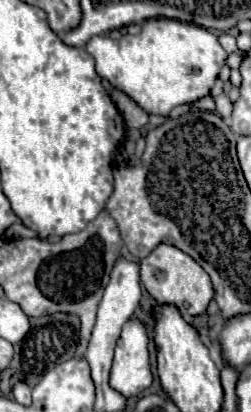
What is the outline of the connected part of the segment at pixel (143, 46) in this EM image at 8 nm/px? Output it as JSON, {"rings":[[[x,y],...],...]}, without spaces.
{"rings":[[[171,18],[145,20],[137,36],[125,34],[119,40],[93,36],[85,50],[95,58],[97,74],[101,78],[125,92],[147,114],[157,116],[169,116],[175,106],[191,104],[207,96],[227,60],[227,52],[221,48],[213,32]]]}

